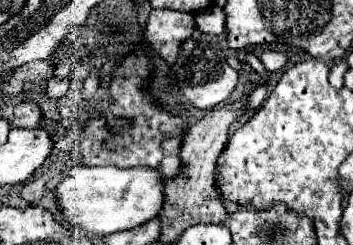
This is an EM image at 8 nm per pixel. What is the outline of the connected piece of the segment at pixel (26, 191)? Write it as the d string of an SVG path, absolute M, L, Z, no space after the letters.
M37 177L35 181L29 181L27 185L23 185L23 189L19 191L19 199L23 199L25 203L39 201L45 193L45 181L47 181L47 177Z

